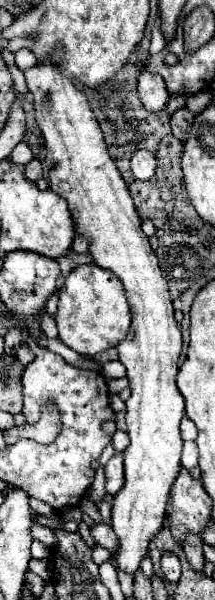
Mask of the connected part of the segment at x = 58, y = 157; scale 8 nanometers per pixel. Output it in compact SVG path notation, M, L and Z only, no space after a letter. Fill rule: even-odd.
M41 61L31 69L25 69L25 79L29 85L29 91L35 97L35 119L43 133L45 143L45 163L49 163L49 183L51 191L55 191L59 197L63 197L69 205L69 213L75 223L75 233L85 237L89 241L89 253L93 255L93 261L113 271L119 281L125 287L125 297L131 307L131 331L117 345L119 349L119 361L127 369L129 389L131 397L127 399L127 433L131 437L129 447L123 451L125 459L125 483L123 489L113 495L111 499L111 527L117 535L117 549L115 549L115 561L119 565L119 571L127 575L135 575L141 569L141 561L149 555L149 543L153 537L161 531L165 513L167 513L167 501L171 485L181 469L181 449L183 439L179 435L179 423L185 415L183 409L183 395L179 393L175 385L177 369L179 369L179 355L181 355L181 331L177 327L177 321L173 317L173 305L169 299L167 281L159 269L157 255L149 247L149 237L141 229L141 219L135 211L133 199L129 195L127 183L123 181L119 169L115 167L113 159L107 153L107 145L103 141L101 127L85 99L85 95L67 79L51 61Z

